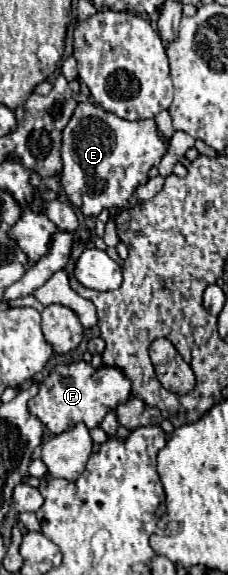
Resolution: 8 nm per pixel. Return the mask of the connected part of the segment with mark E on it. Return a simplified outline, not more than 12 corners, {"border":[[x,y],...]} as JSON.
{"border":[[78,104],[62,188],[84,216],[136,204],[166,144],[154,120]]}

